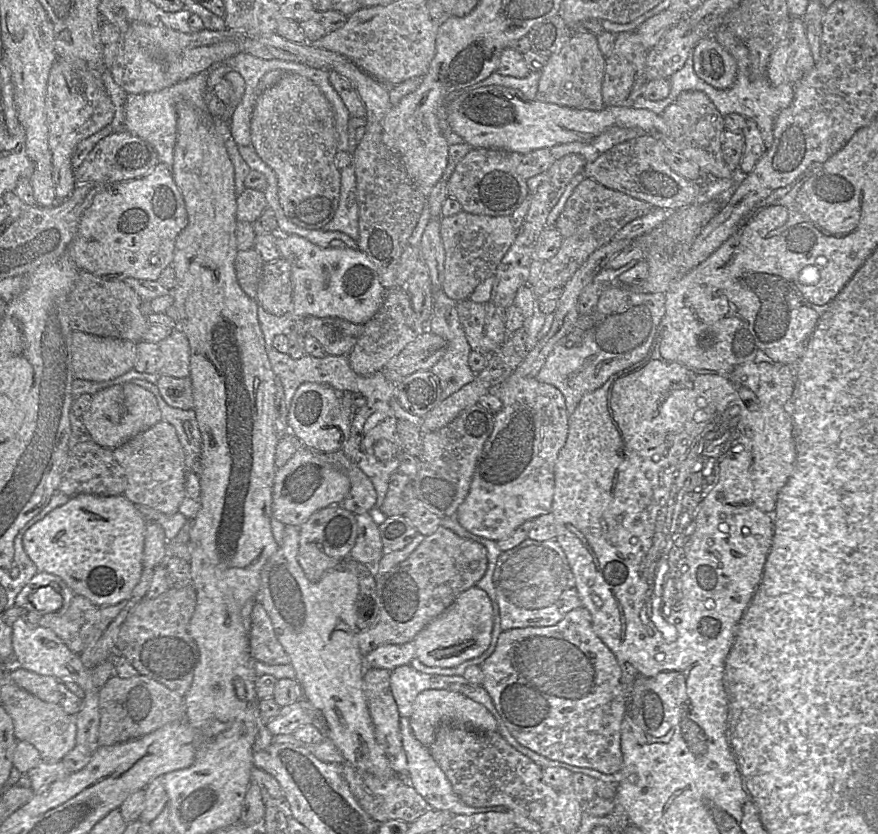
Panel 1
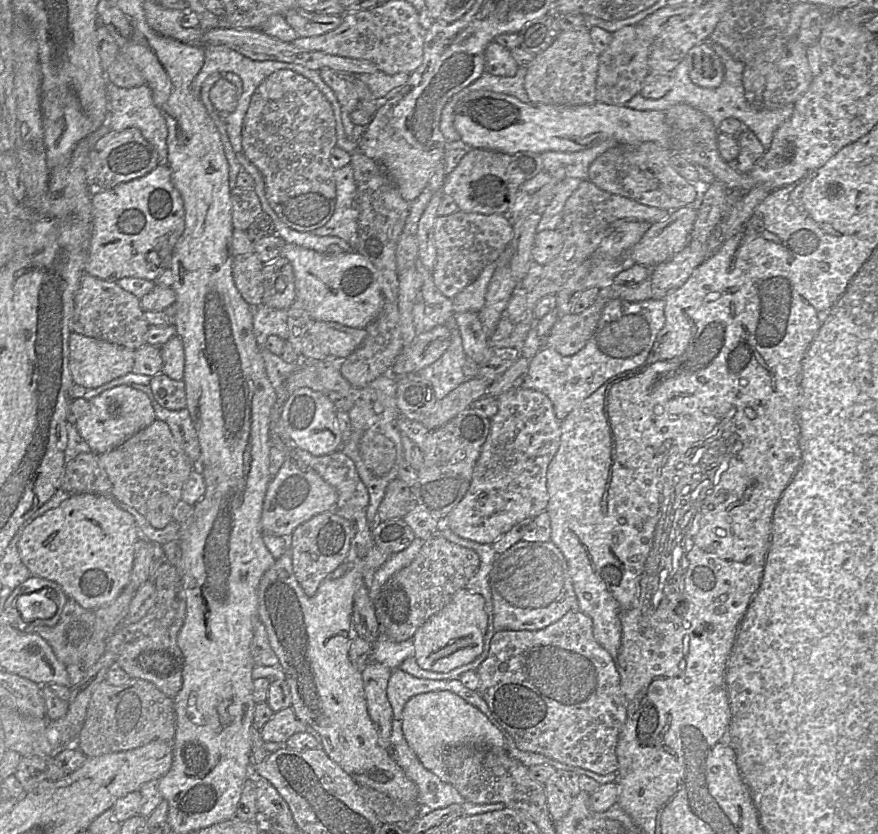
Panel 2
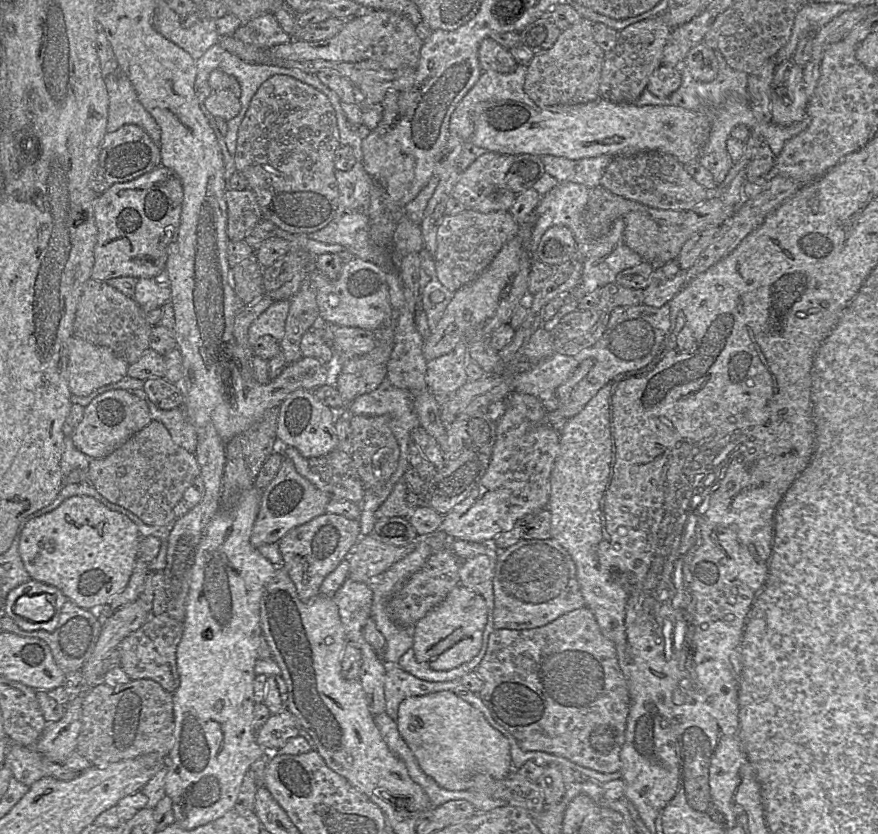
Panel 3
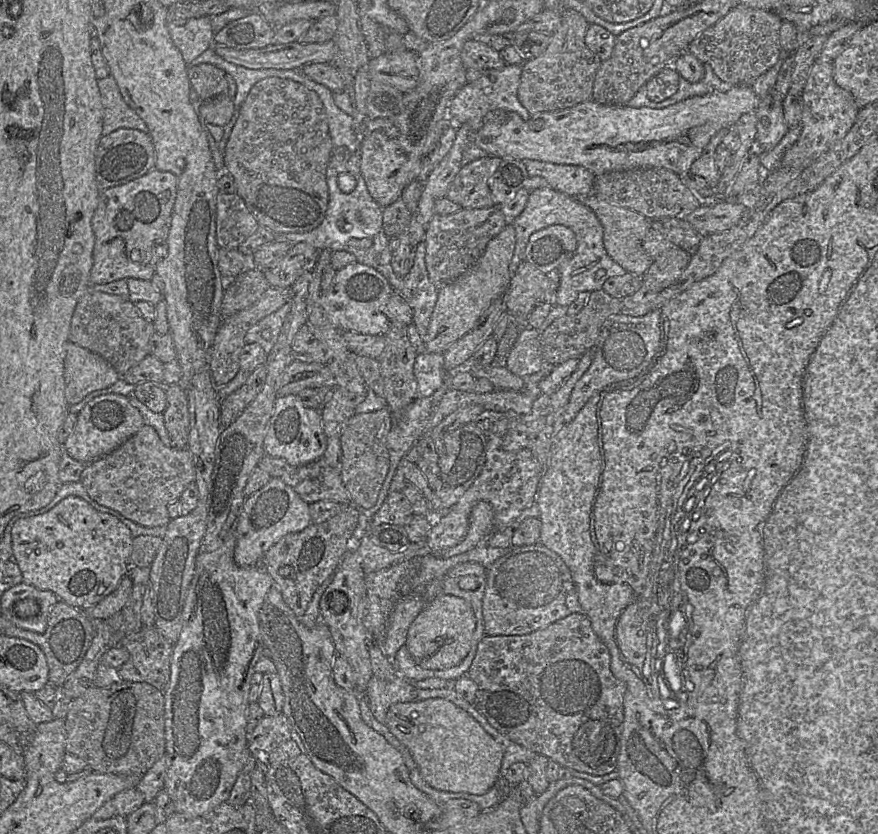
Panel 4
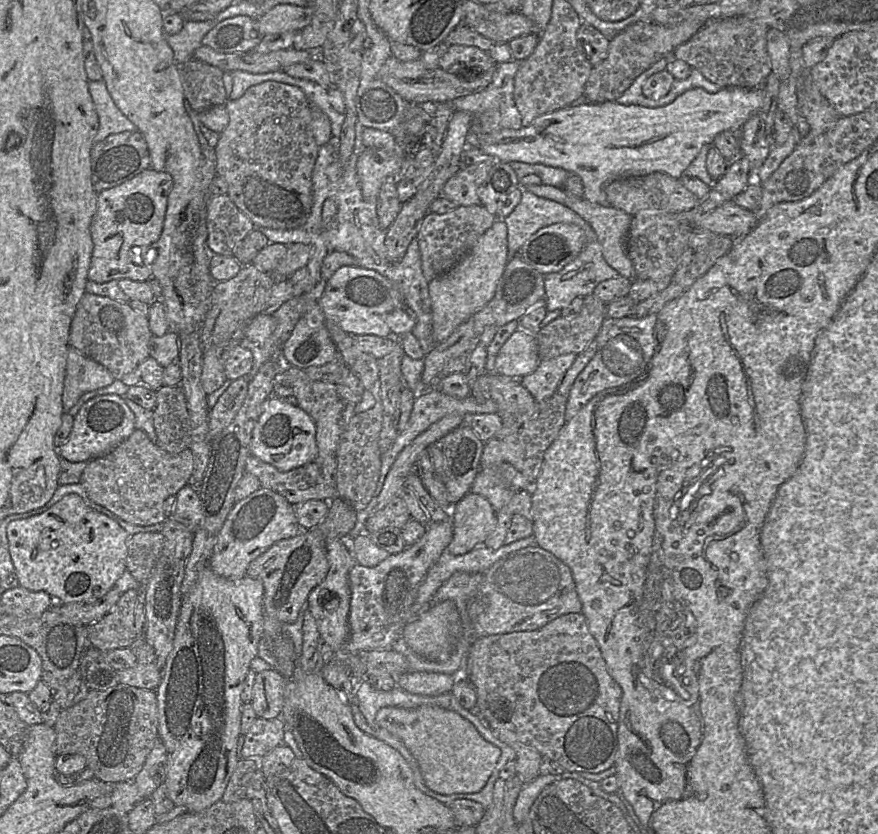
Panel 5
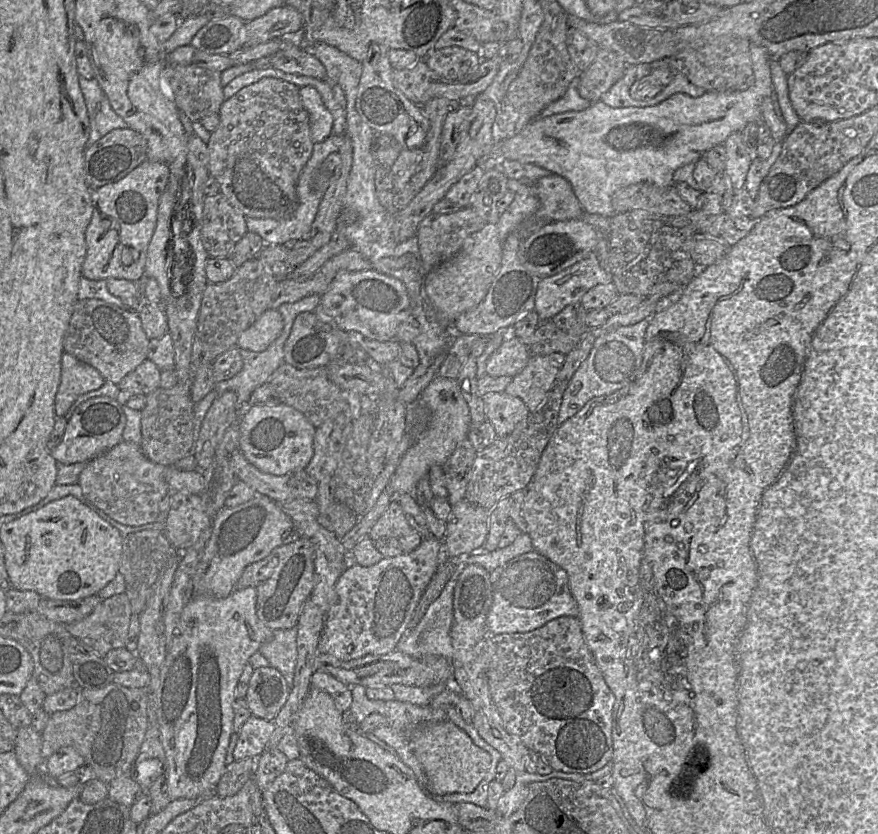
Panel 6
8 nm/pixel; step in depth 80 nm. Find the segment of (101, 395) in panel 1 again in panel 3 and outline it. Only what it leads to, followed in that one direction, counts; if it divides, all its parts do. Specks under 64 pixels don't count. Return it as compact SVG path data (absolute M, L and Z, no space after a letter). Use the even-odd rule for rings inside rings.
M115 389L95 397L84 408L80 423L71 434L75 447L91 459L110 455L152 421L147 403L127 390Z

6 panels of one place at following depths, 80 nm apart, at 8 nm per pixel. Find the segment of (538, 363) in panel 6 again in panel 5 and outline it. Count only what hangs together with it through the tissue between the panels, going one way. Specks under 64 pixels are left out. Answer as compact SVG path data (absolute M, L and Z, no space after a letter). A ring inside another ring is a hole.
M566 354L541 360L537 369L521 378L520 382L536 402L544 401L556 391L576 356L577 354Z

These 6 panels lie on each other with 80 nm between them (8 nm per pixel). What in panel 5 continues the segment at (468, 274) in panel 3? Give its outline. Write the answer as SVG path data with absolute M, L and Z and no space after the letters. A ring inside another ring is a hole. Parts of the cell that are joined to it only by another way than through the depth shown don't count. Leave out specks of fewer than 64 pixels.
M483 205L458 206L450 212L436 214L428 212L415 237L419 244L423 275L428 282L446 273L476 244L479 237L489 229L498 217Z

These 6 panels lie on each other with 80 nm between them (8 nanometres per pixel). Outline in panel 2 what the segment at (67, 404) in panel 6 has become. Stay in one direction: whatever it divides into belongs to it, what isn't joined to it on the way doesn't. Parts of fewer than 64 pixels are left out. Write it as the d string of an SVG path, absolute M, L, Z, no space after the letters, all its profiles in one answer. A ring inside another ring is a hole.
M71 332L69 337L69 368L74 384L97 388L132 371L135 351L110 342Z

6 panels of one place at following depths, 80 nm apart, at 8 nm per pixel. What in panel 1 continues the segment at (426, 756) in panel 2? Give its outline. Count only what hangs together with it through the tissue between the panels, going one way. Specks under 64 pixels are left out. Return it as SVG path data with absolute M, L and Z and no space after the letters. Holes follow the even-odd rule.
M429 689L418 694L413 702L409 720L415 738L426 747L431 746L438 728L445 723L465 726L480 732L497 731L495 718L482 704L474 702L458 692L440 689Z

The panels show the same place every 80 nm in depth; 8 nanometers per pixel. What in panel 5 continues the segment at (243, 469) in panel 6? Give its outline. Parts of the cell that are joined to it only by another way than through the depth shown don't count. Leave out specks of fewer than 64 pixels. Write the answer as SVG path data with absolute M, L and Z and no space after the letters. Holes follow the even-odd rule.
M249 456L245 471L256 476L262 488L282 495L293 505L309 500L330 501L337 497L336 486L325 481L321 466L316 462L283 472L257 457Z

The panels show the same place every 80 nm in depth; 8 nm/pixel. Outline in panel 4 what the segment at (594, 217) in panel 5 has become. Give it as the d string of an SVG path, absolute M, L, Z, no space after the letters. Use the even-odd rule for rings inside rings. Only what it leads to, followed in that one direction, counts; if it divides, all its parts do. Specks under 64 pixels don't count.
M595 194L577 195L574 197L591 209L599 219L603 227L603 244L608 255L626 272L642 276L653 263L653 260L642 247L642 241L651 220L632 209L614 205L597 198Z

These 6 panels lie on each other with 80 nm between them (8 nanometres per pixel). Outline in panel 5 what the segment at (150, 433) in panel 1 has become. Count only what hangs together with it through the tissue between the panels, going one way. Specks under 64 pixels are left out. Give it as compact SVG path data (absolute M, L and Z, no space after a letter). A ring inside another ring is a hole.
M136 429L126 440L104 456L90 460L82 472L80 484L94 503L110 510L124 521L149 526L167 519L163 503L186 485L191 485L193 455L190 449L179 454L162 450L143 430Z

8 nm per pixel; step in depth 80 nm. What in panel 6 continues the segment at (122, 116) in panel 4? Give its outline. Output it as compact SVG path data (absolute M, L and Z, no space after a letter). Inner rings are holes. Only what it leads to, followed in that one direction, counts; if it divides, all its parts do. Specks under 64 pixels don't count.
M79 76L79 86L90 124L86 149L112 130L128 128L127 123L115 113L106 94L95 79L87 80Z

